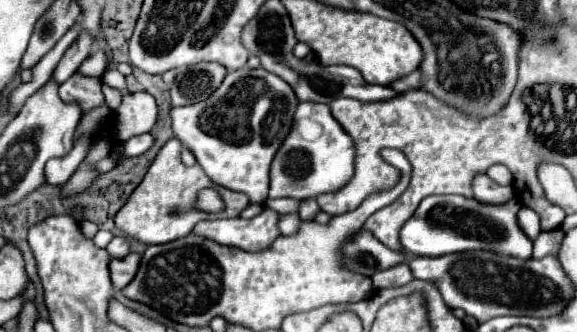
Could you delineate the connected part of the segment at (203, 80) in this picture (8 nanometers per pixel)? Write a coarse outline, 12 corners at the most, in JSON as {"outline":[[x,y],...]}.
{"outline":[[226,68],[180,72],[172,106],[190,106],[222,84]]}

